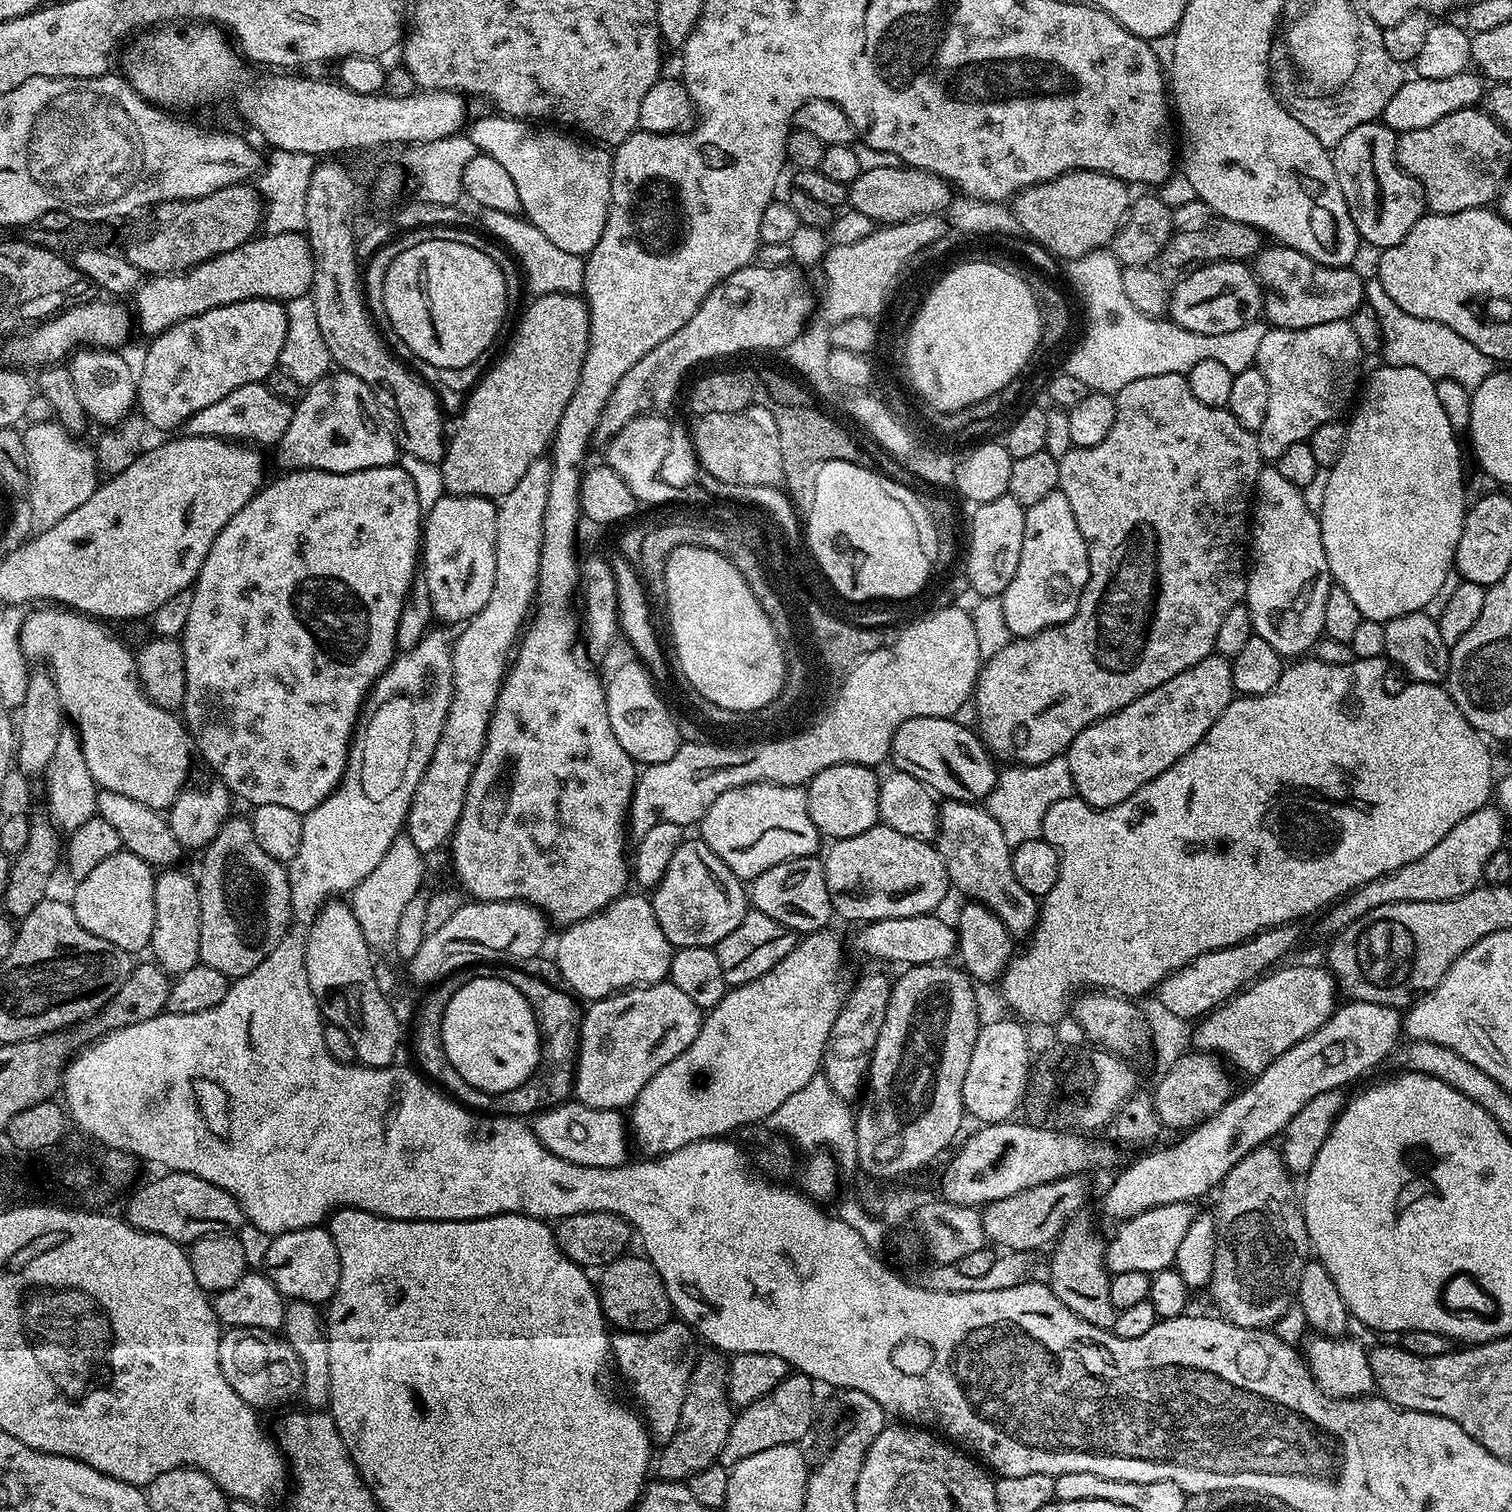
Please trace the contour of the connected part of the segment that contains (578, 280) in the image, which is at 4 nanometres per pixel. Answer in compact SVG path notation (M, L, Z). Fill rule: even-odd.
M483 209L479 213L480 224L496 240L501 240L514 255L520 259L524 267L524 276L528 279L528 288L536 296L546 294L580 294L584 290L585 257L570 254L566 250L554 246L538 226L534 226L523 215L511 216L502 214L502 210Z

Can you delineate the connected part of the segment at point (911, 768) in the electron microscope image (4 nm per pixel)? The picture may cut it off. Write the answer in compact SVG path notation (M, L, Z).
M923 716L902 722L892 739L890 764L895 771L918 778L944 800L987 801L998 775L997 761L979 735L969 725L946 716Z

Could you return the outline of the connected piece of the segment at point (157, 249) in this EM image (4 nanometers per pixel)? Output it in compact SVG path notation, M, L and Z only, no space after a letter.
M249 183L231 184L222 190L214 190L214 194L206 194L197 200L167 200L165 204L155 205L151 209L152 225L148 232L136 236L125 248L122 255L134 266L138 266L141 274L149 277L182 273L192 267L204 263L218 254L226 254L247 240L253 239L261 231L264 206L260 193Z

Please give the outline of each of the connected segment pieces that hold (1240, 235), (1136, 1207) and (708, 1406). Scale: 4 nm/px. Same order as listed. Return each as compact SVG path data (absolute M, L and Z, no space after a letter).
M1214 214L1200 228L1192 229L1192 231L1173 231L1160 255L1158 271L1169 281L1175 282L1181 276L1189 276L1194 270L1219 260L1248 262L1260 251L1262 247L1260 239L1262 239L1262 233L1259 228L1250 226L1246 222L1234 222L1230 218Z
M1357 1000L1341 1003L1321 1028L1270 1062L1270 1066L1249 1083L1252 1085L1241 1092L1239 1089L1218 1114L1187 1129L1181 1140L1157 1152L1145 1151L1140 1154L1145 1156L1138 1157L1129 1168L1121 1167L1115 1173L1116 1181L1104 1196L1105 1214L1115 1222L1123 1222L1158 1206L1196 1202L1211 1188L1212 1191L1219 1189L1224 1175L1245 1153L1269 1143L1270 1136L1279 1137L1290 1118L1294 1118L1310 1098L1347 1089L1347 1084L1378 1067L1391 1054L1399 1036L1402 1036L1401 1009Z
M711 1355L697 1359L682 1402L678 1430L672 1441L659 1449L654 1472L661 1480L688 1481L698 1470L706 1470L706 1466L717 1463L722 1446L726 1446L726 1434L730 1434L734 1415L734 1405L728 1398L728 1364L723 1355Z

